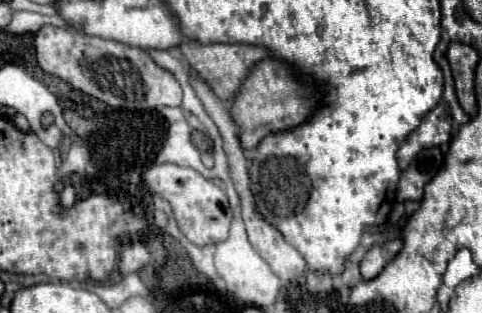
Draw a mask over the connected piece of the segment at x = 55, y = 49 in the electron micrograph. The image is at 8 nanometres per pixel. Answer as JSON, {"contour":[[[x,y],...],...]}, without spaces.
{"contour":[[[43,26],[35,38],[35,50],[37,62],[47,74],[67,80],[73,88],[103,100],[113,108],[147,110],[181,104],[181,86],[177,80],[167,70],[159,68],[141,48],[87,36],[83,32],[69,32],[57,26]]]}

